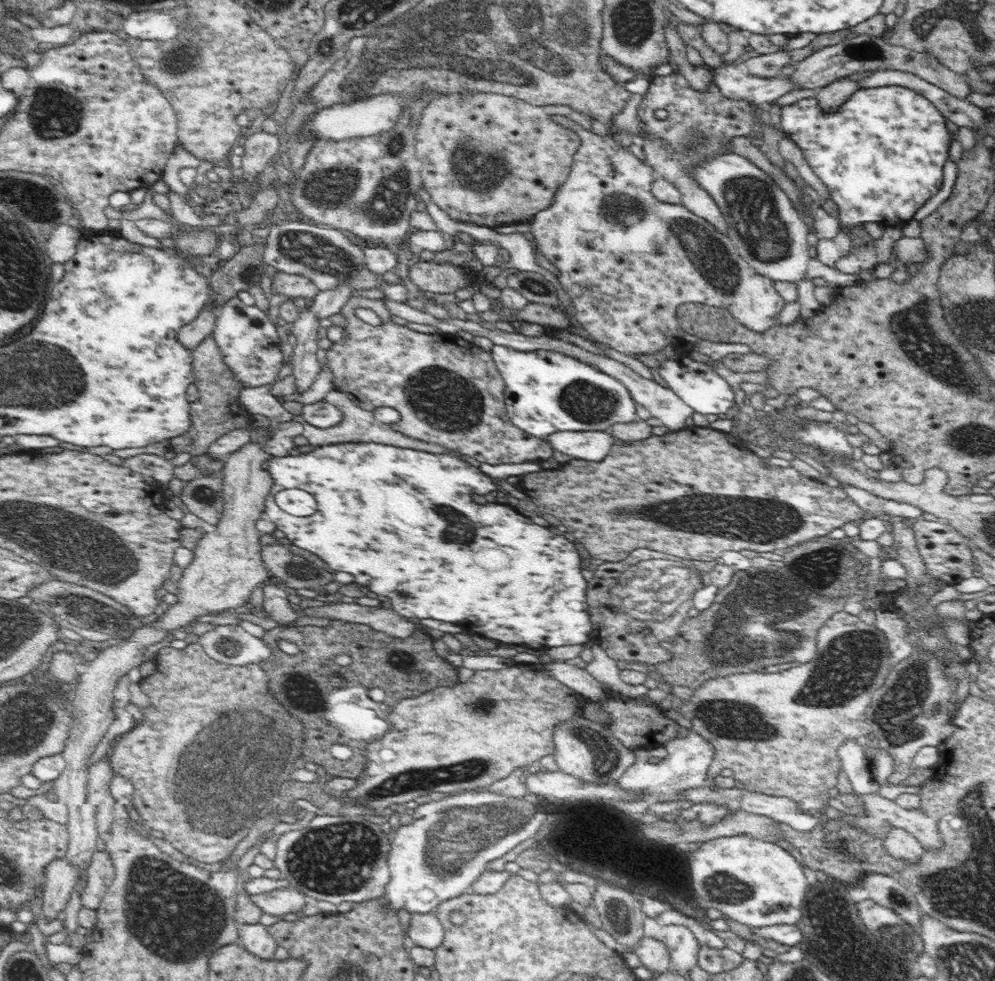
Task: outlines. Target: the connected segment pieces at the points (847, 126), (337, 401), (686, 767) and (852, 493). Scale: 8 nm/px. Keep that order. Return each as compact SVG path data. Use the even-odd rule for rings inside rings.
M903 86L861 88L832 112L824 112L815 98L781 108L785 137L798 145L815 176L829 191L840 211L840 226L863 226L864 222L910 220L942 188L944 164L949 161L951 135L946 118L928 98Z
M335 388L329 391L326 396L323 398L328 400L328 403L334 404L342 412L342 422L332 426L330 428L316 428L313 425L307 423L303 418L300 418L304 429L302 436L308 440L308 444L312 446L322 446L322 445L331 445L338 443L346 442L376 442L378 444L387 444L390 446L400 446L400 448L412 448L412 450L422 450L424 452L433 452L438 454L438 452L446 452L446 454L452 454L448 448L444 446L434 446L431 442L424 442L423 440L410 438L400 431L394 430L391 426L376 420L372 416L372 412L368 412L360 408L360 406L355 405L353 400L348 398L348 395L336 390Z
M689 730L687 738L676 737L670 742L666 742L666 751L668 756L660 760L658 764L650 764L645 759L637 760L632 766L629 766L617 778L617 785L622 790L645 790L649 803L656 802L680 802L680 794L688 788L698 788L706 782L706 772L714 761L714 747L702 736Z
M846 483L839 486L856 505L866 511L865 518L888 518L898 516L904 518L916 518L923 514L923 510L917 506L900 502L894 499L885 499L871 492L856 488Z

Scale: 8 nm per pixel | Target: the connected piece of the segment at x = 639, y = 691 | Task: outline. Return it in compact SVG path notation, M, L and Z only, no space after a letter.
M594 642L591 648L594 659L591 663L583 665L583 668L596 681L599 681L608 690L630 698L649 693L650 689L642 684L632 686L632 684L622 682L620 680L620 668L617 666L617 660L608 656L598 642Z

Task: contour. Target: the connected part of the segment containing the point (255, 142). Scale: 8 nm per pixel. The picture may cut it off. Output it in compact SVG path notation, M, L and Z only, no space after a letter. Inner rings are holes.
M256 127L241 139L241 144L245 151L241 166L242 183L249 184L252 177L256 178L279 152L279 136L268 134Z

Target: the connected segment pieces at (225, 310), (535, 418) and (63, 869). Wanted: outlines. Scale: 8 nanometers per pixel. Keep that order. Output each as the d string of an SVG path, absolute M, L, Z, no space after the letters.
M238 297L231 298L217 309L212 337L238 384L244 385L244 388L259 387L276 380L284 363L278 333L268 313L256 305L244 304Z
M494 345L490 355L504 379L504 398L508 417L520 430L544 439L560 431L608 431L614 424L628 424L638 420L636 402L620 381L608 376L597 367L577 358L549 350L518 351L512 347Z
M65 858L50 862L44 870L42 914L48 921L63 916L70 894L79 878L79 870Z

